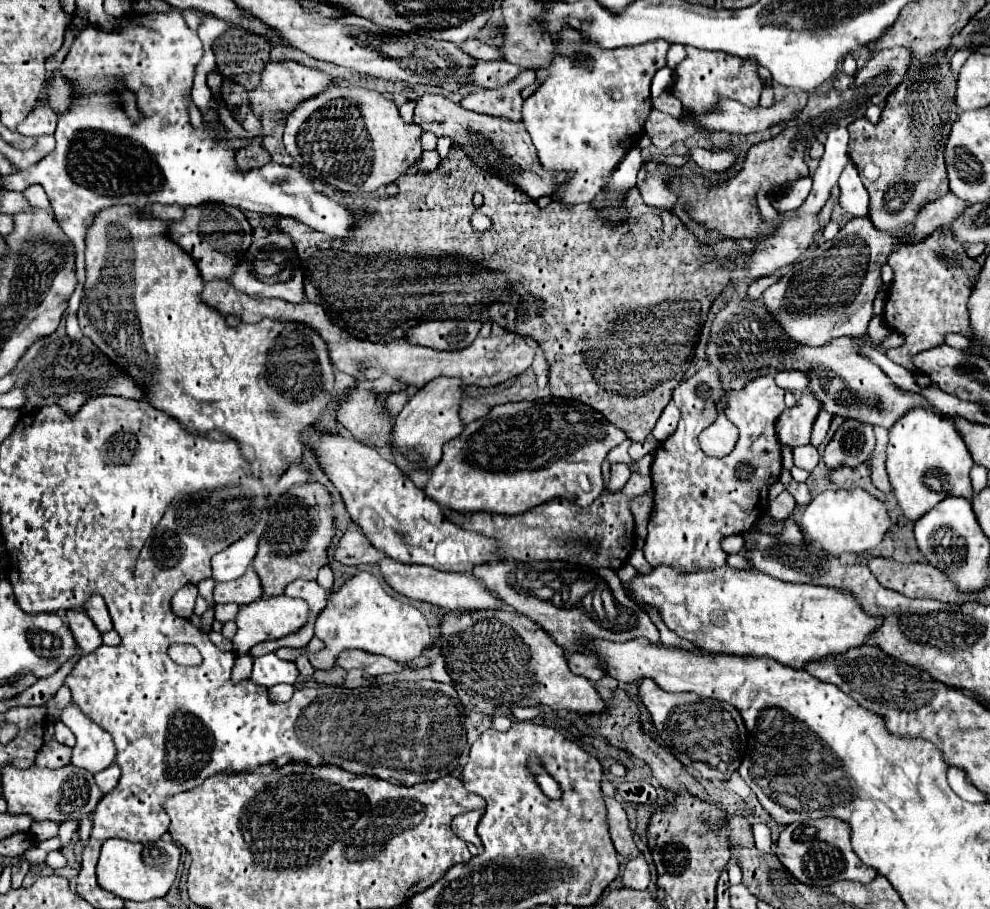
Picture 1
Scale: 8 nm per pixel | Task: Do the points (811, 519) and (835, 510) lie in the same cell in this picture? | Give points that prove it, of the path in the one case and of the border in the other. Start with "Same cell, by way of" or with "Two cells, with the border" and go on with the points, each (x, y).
Same cell, by way of (823, 516)

